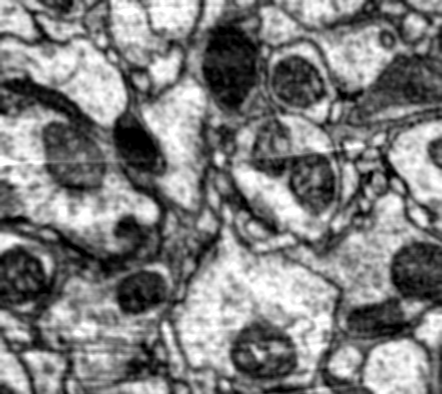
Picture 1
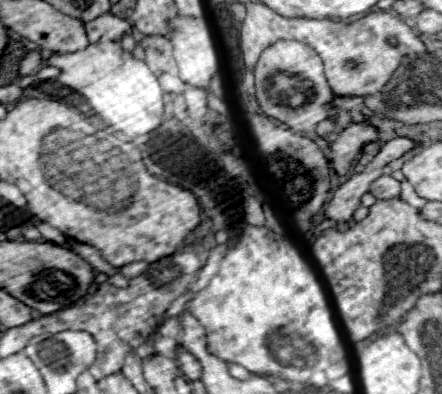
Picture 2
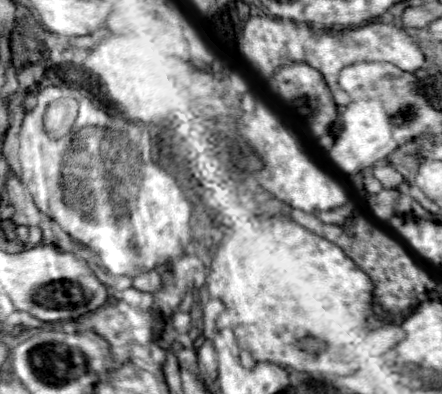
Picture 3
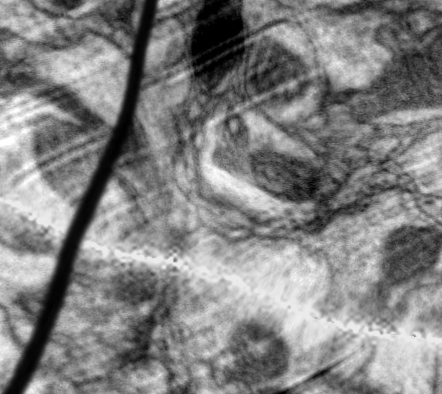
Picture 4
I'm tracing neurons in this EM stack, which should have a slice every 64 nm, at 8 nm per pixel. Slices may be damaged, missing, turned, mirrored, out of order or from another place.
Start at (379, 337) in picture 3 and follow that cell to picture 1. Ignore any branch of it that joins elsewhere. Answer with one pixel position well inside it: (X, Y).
(342, 363)

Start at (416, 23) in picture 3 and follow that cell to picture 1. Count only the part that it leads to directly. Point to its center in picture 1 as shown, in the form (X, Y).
(387, 8)

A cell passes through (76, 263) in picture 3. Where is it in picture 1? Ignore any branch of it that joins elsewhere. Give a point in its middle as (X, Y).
(8, 269)

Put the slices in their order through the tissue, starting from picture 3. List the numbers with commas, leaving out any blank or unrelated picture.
3, 2, 4, 1

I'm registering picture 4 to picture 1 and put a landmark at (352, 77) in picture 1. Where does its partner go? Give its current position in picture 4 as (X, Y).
(339, 75)

